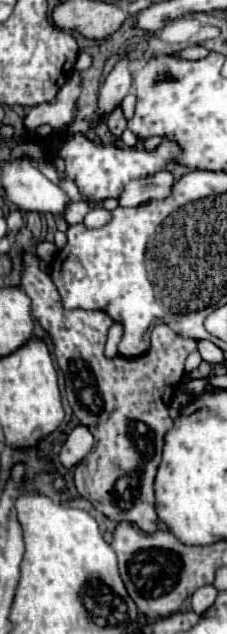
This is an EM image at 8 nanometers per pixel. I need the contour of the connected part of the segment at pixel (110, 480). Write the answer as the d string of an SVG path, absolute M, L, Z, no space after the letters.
M25 254L23 260L27 260L21 286L25 294L31 298L33 316L39 320L39 324L47 330L51 336L51 342L55 346L55 358L65 374L65 394L69 400L69 406L73 408L73 414L81 420L83 426L87 426L95 438L93 452L75 468L75 482L79 490L85 492L85 498L105 514L113 522L133 522L143 532L155 532L157 530L157 514L155 514L155 498L153 498L153 478L157 472L157 466L161 462L161 448L163 438L167 430L171 430L173 420L169 418L169 402L175 392L175 386L183 380L183 366L187 356L197 350L197 340L183 338L175 334L167 324L159 324L153 330L151 350L137 358L107 358L103 354L107 330L113 324L113 320L99 310L65 310L63 302L59 298L57 286L51 282L49 274L45 274L39 268L39 258L35 254Z

